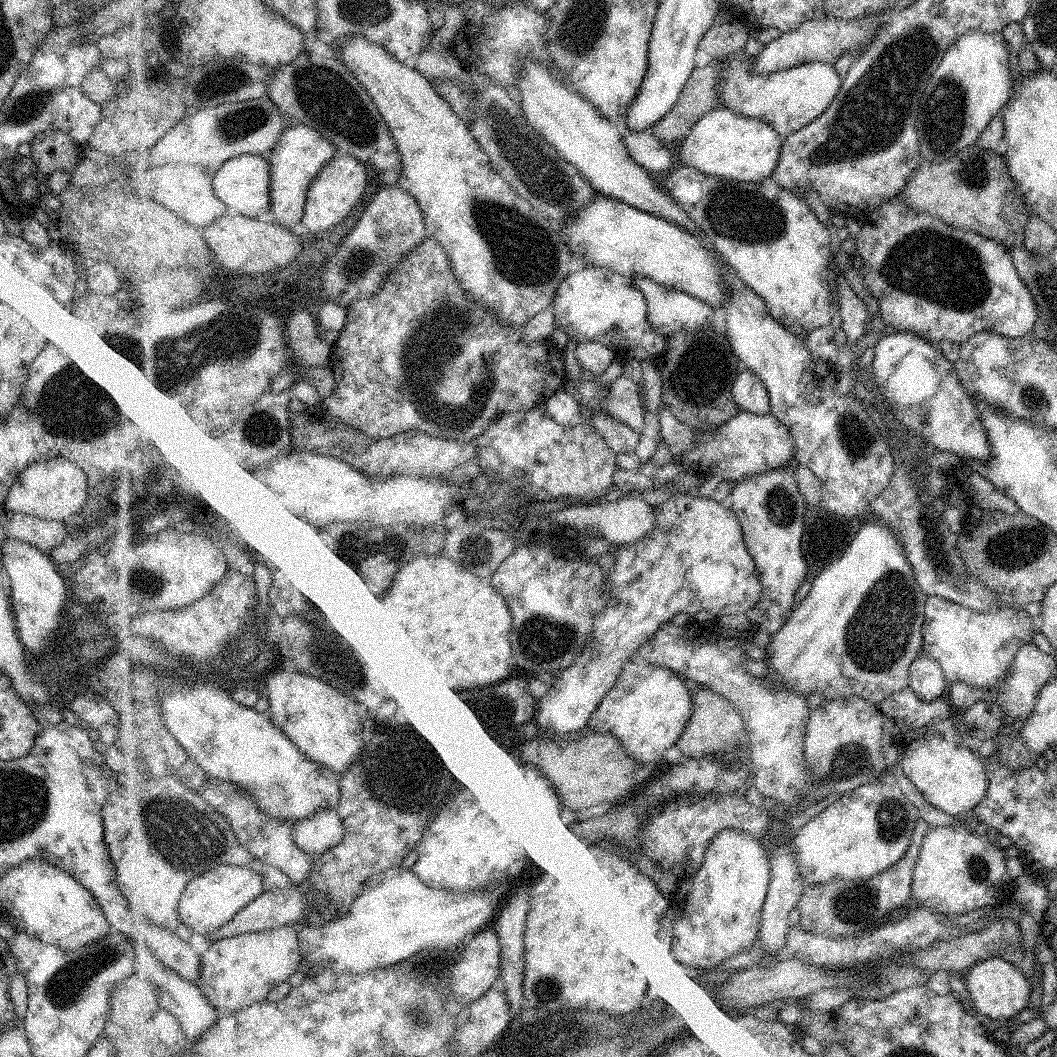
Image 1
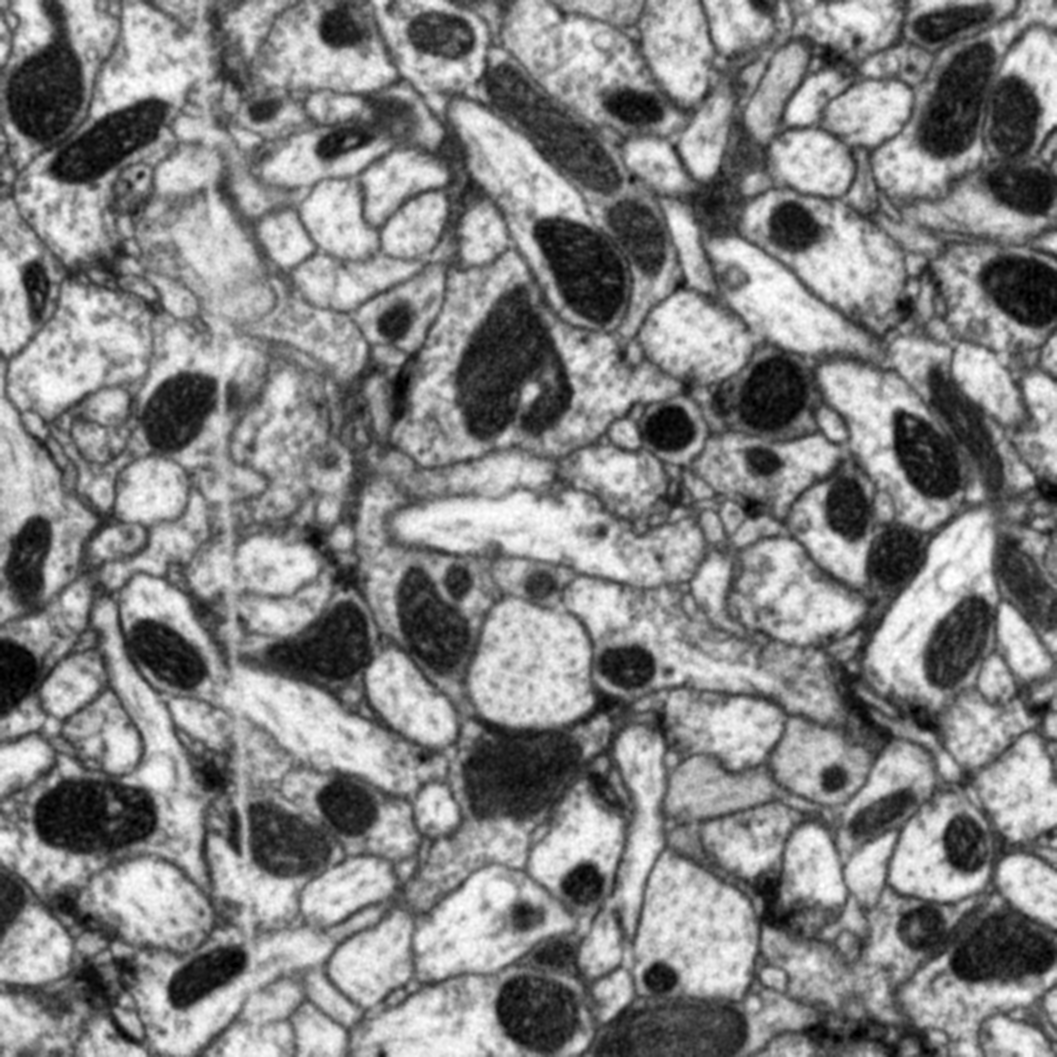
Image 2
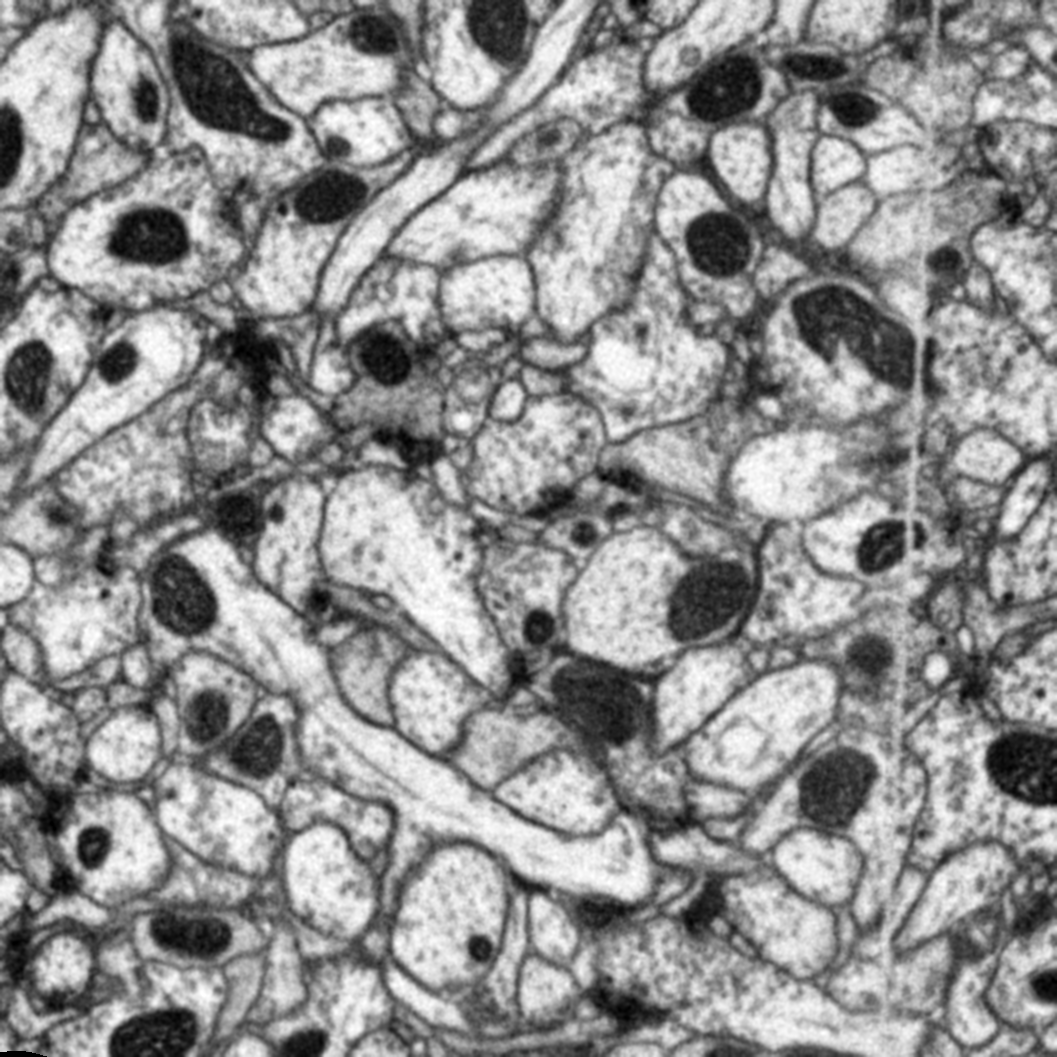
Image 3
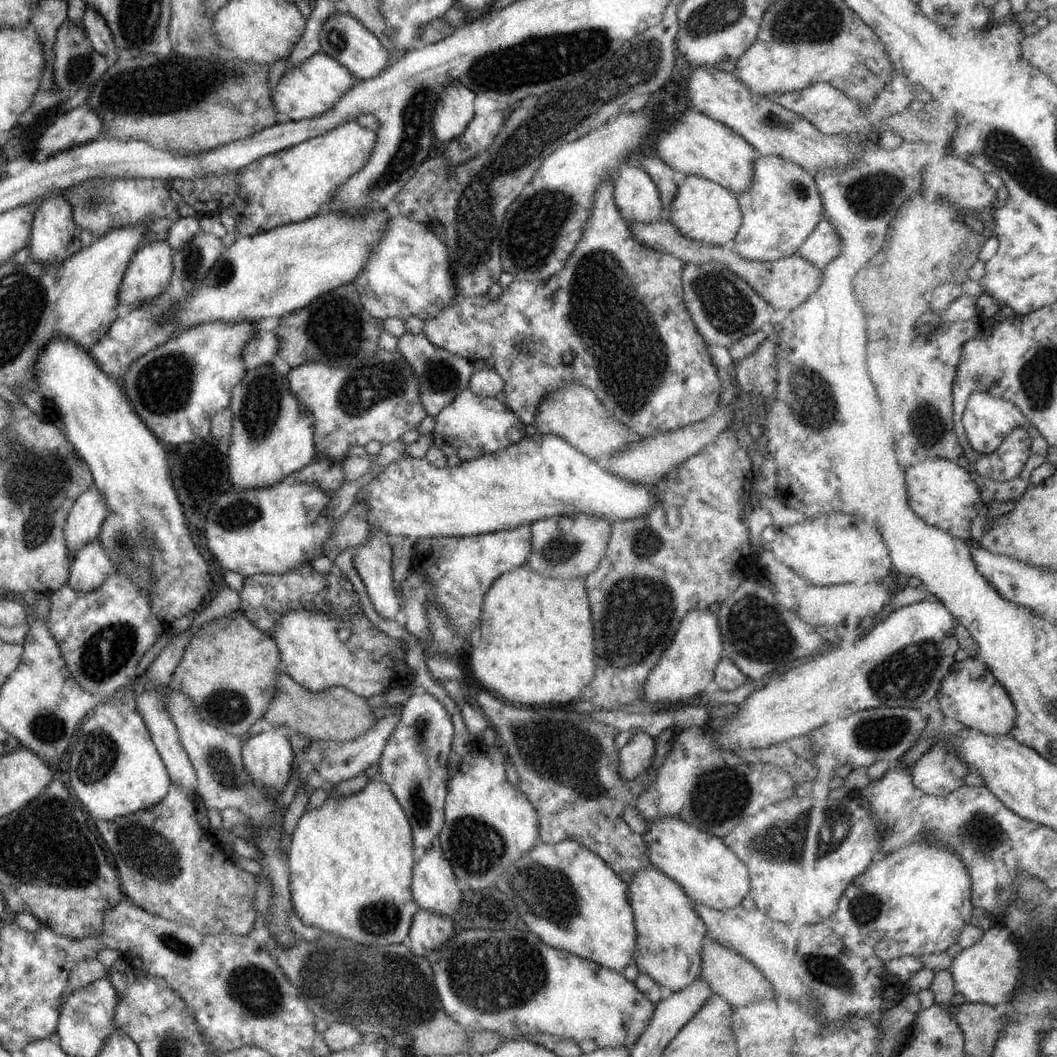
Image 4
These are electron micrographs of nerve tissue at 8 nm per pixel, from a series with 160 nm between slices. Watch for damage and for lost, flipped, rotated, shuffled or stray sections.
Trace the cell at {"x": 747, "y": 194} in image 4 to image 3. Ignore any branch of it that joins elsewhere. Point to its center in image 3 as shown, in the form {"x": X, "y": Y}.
{"x": 834, "y": 163}

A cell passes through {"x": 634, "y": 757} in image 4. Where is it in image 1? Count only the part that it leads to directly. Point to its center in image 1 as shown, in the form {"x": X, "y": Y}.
{"x": 325, "y": 830}

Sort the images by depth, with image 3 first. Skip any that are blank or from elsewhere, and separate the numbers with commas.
3, 1, 2, 4

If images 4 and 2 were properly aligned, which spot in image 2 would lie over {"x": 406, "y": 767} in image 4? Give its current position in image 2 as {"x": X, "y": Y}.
{"x": 656, "y": 818}

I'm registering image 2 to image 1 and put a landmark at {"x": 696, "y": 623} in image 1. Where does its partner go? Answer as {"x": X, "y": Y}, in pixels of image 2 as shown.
{"x": 769, "y": 650}

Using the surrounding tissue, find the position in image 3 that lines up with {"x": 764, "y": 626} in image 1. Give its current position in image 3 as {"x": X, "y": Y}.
{"x": 302, "y": 600}

